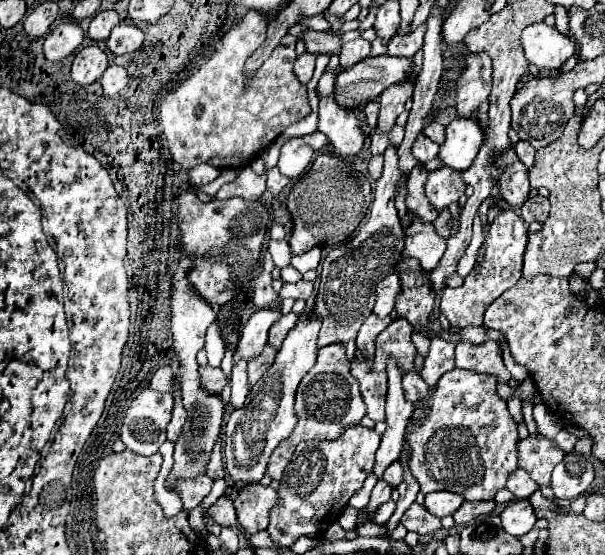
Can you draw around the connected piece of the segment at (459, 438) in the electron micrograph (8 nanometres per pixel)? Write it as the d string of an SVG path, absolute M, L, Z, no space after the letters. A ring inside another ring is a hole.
M453 369L429 393L429 385L413 370L404 375L402 386L407 400L415 405L425 401L431 409L431 415L419 425L407 425L403 441L409 453L407 465L421 493L453 491L467 501L493 499L517 469L515 447L519 443L517 423L511 419L505 399L497 395L497 377Z

